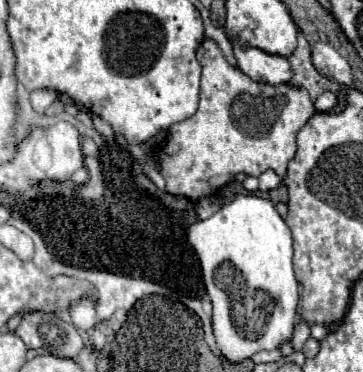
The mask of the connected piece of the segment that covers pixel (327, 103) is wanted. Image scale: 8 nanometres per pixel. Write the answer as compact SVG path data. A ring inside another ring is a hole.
M324 92L318 100L316 100L316 110L320 110L320 112L326 112L326 110L332 110L334 106L336 106L336 102L338 102L338 98L336 98L336 94L334 92Z

